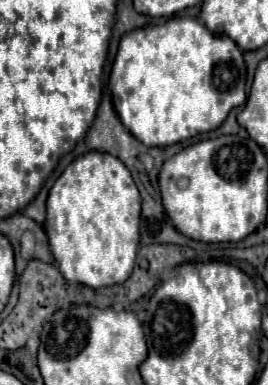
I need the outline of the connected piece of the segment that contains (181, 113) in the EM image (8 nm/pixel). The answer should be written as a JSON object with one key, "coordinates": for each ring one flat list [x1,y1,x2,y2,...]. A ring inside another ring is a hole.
{"coordinates":[[172,17,162,25,134,29,120,39,108,85,124,127,144,145,164,147,218,129,228,113,246,101,246,65,240,47,228,35,218,37,192,17]]}

